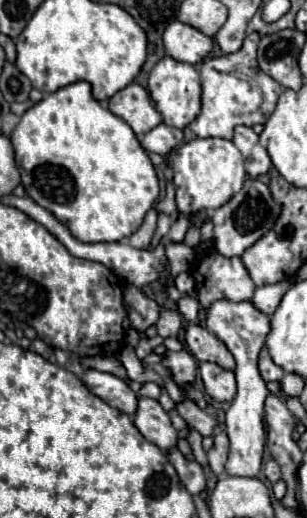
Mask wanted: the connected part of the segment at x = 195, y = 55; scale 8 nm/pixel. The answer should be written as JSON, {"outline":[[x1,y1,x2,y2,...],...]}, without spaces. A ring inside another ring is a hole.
{"outline":[[171,21,163,33,163,45,167,55,171,55,175,61,195,65,207,57,213,41,181,21]]}

